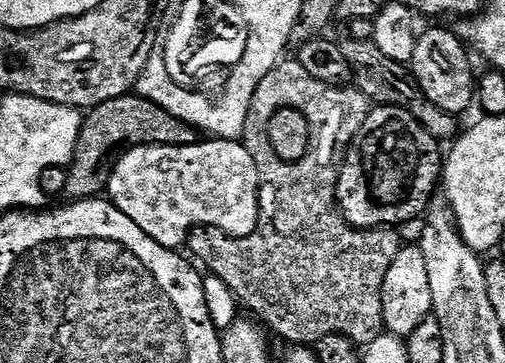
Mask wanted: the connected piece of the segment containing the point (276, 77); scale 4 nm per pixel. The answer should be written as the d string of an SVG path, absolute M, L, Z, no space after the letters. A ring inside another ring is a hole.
M284 59L280 61L266 78L262 79L260 86L257 87L250 102L250 108L248 109L248 115L246 116L246 122L244 123L243 133L240 138L245 149L248 151L249 155L252 156L252 161L256 164L256 171L258 177L258 225L256 231L252 235L244 237L228 237L224 231L220 231L218 227L208 227L207 225L202 225L200 228L194 228L193 231L187 237L187 250L190 249L191 253L207 268L205 269L209 274L214 275L231 289L234 296L236 296L237 302L240 302L244 307L245 305L251 310L248 310L251 314L254 314L272 333L273 331L282 339L286 339L288 344L297 345L300 347L308 347L318 342L320 339L327 335L332 334L344 334L350 337L355 345L359 347L365 347L370 345L375 341L377 336L379 336L384 329L383 321L383 307L382 307L382 297L381 291L384 285L384 280L386 280L386 274L388 274L388 269L394 263L396 255L398 255L401 247L403 246L404 240L401 239L395 228L389 226L382 226L378 229L356 229L349 225L346 218L343 216L337 202L337 192L338 192L338 170L339 166L333 167L333 169L324 169L331 165L330 163L330 147L334 147L336 131L338 131L338 121L340 119L354 119L354 129L363 130L363 127L367 121L367 115L370 113L372 108L371 102L360 92L356 87L349 87L350 89L344 89L343 86L333 86L326 85L323 82L317 81L316 78L311 77L308 71L302 67L301 63L297 59ZM320 101L326 101L326 125L322 125L320 132L320 143L317 144L318 149L314 155L310 155L308 161L298 160L297 162L288 163L281 160L276 153L274 153L273 147L270 145L269 141L269 125L274 119L274 115L278 111L286 108L293 107L295 109L303 111L308 111L308 115L318 115L318 103Z

